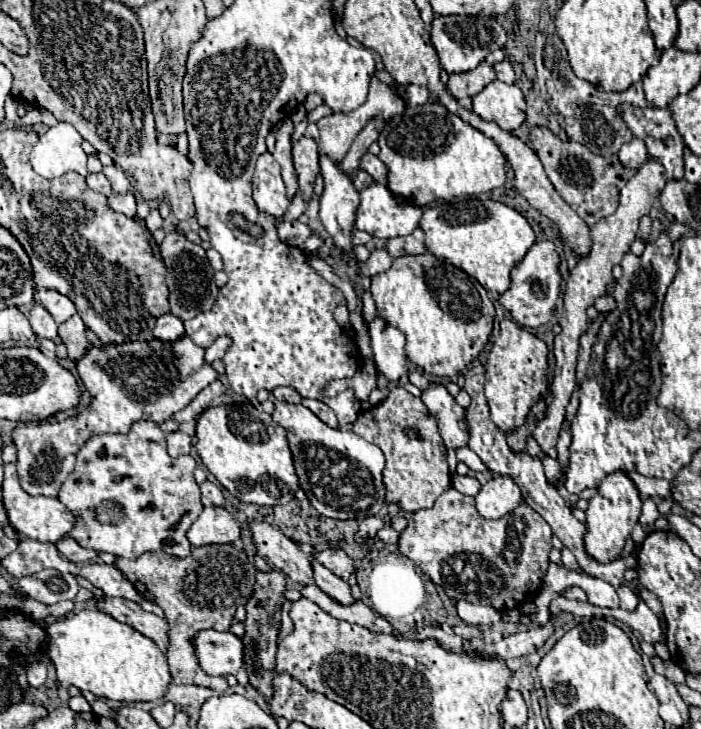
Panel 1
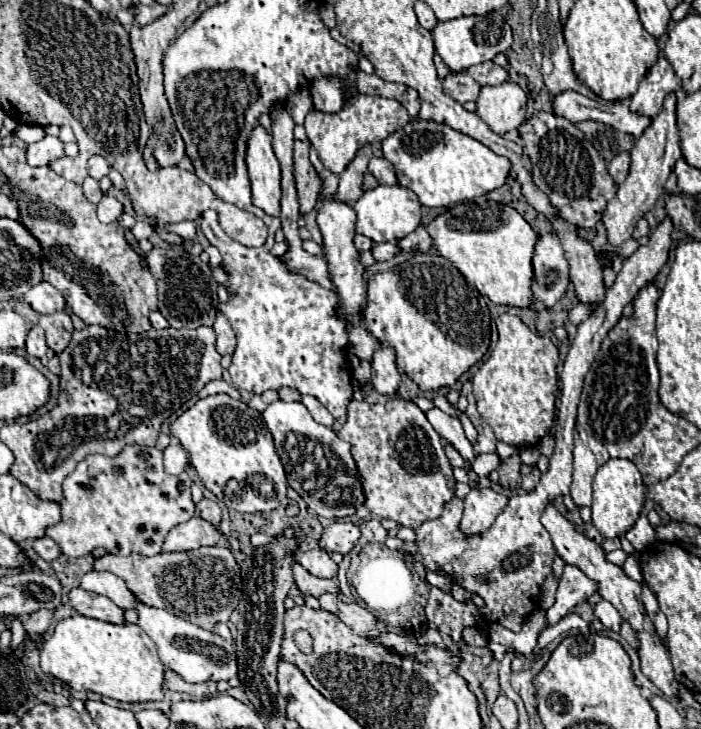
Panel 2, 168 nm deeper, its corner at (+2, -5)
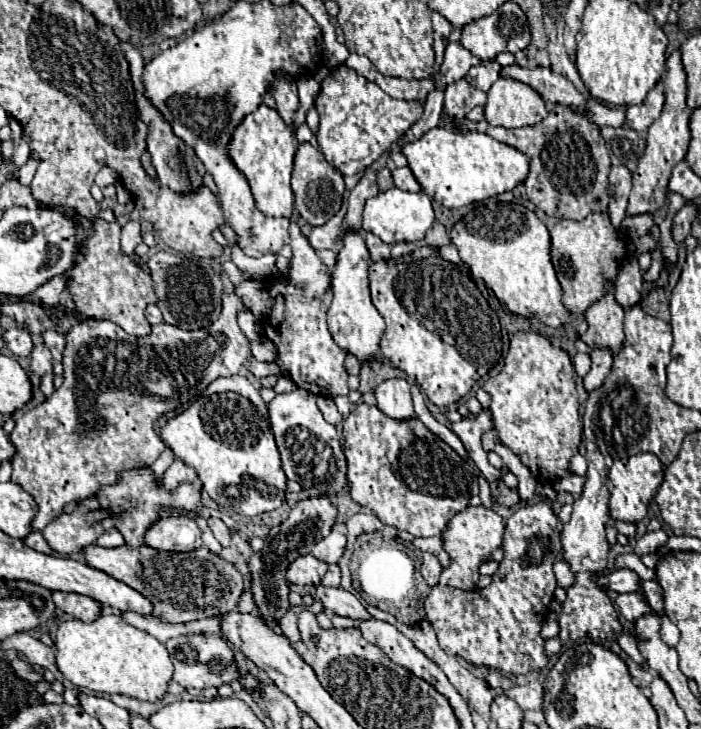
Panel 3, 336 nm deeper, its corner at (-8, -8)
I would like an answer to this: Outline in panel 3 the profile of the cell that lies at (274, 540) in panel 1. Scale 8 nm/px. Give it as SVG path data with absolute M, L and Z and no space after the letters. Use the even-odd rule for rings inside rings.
M316 586L316 598L324 604L324 608L332 614L346 616L352 620L368 620L372 618L368 610L362 606L362 602L352 594L342 588L326 588L326 586Z

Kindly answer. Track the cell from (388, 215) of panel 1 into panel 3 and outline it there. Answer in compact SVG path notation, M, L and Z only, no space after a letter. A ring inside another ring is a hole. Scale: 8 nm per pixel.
M392 188L392 190L380 192L378 196L366 200L364 220L362 220L364 232L372 232L386 244L418 242L424 238L424 234L430 230L432 224L434 224L432 200L424 192L412 194L412 192L404 192L400 188Z

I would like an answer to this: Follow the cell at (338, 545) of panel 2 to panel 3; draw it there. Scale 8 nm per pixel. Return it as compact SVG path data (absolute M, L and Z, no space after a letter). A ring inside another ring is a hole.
M334 530L334 532L330 532L330 536L322 538L310 554L326 564L336 564L340 560L340 556L344 554L344 546L346 546L346 536Z

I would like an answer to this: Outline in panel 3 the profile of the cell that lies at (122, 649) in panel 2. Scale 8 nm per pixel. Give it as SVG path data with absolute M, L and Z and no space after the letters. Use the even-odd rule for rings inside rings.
M100 616L94 622L68 620L56 630L56 666L76 686L104 694L126 694L156 702L172 678L172 658L154 636L124 624L120 616Z

